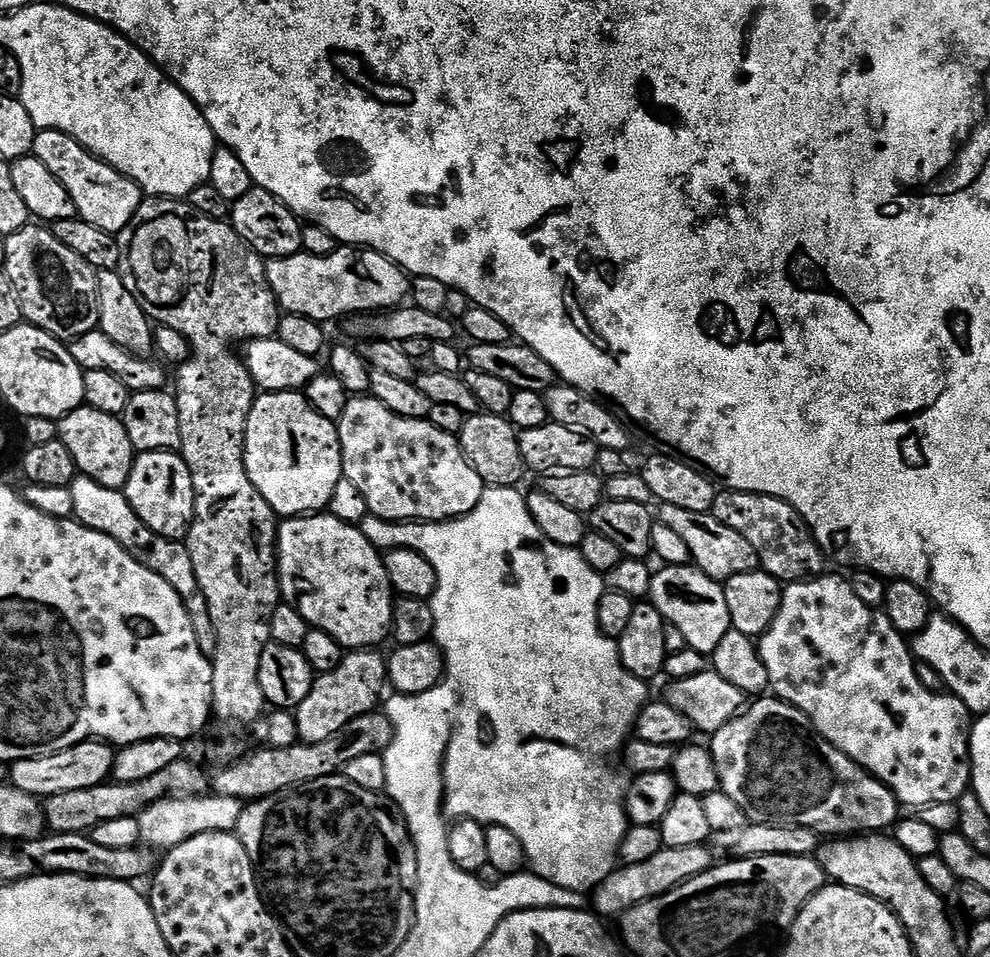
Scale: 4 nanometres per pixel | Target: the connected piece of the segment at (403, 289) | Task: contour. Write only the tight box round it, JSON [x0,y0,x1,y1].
[267,246,410,325]

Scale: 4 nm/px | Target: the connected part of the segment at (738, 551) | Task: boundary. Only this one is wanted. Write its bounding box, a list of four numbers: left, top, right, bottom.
[658,504,760,582]

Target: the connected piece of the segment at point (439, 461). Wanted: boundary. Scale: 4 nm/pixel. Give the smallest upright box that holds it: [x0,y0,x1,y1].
[338,394,486,522]

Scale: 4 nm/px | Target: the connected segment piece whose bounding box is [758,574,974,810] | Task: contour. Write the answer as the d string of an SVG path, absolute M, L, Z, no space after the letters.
M813 576L811 580L800 580L797 584L790 584L784 588L784 597L780 603L778 614L774 622L763 636L759 637L758 647L762 662L766 662L766 674L771 691L781 700L806 714L810 722L842 754L846 754L855 764L859 764L864 771L881 780L894 795L901 805L909 804L909 809L928 808L931 804L955 805L965 792L969 791L972 778L972 761L970 759L970 749L972 746L972 726L974 723L973 713L968 711L968 707L961 700L951 694L941 694L926 690L922 682L918 682L916 673L917 661L914 659L909 641L890 622L890 618L884 611L866 606L858 594L854 594L851 579L840 576Z

